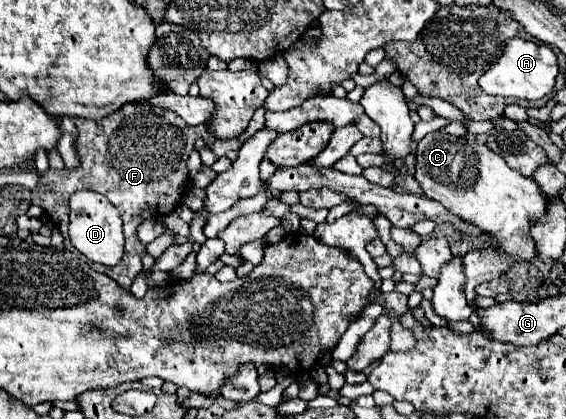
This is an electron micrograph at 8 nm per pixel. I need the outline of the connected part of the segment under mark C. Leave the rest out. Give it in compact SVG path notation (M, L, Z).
M436 131L436 133L426 135L418 143L414 153L416 153L416 173L414 173L414 177L420 183L424 195L438 201L438 203L442 203L448 211L452 211L454 215L466 219L470 225L478 227L482 233L492 237L492 243L494 243L492 247L470 251L462 259L464 275L466 275L464 293L466 293L466 299L468 299L470 307L478 309L476 303L474 303L476 285L486 283L486 281L496 279L496 277L502 277L502 273L508 271L514 261L530 261L536 255L534 241L532 241L532 237L528 233L528 227L530 227L528 217L538 217L540 219L546 213L546 207L548 207L546 195L540 191L540 187L536 185L534 179L522 177L518 171L510 169L504 163L504 159L498 157L492 149L488 149L484 143L478 143L474 139L468 139L468 137L454 137L454 135Z

